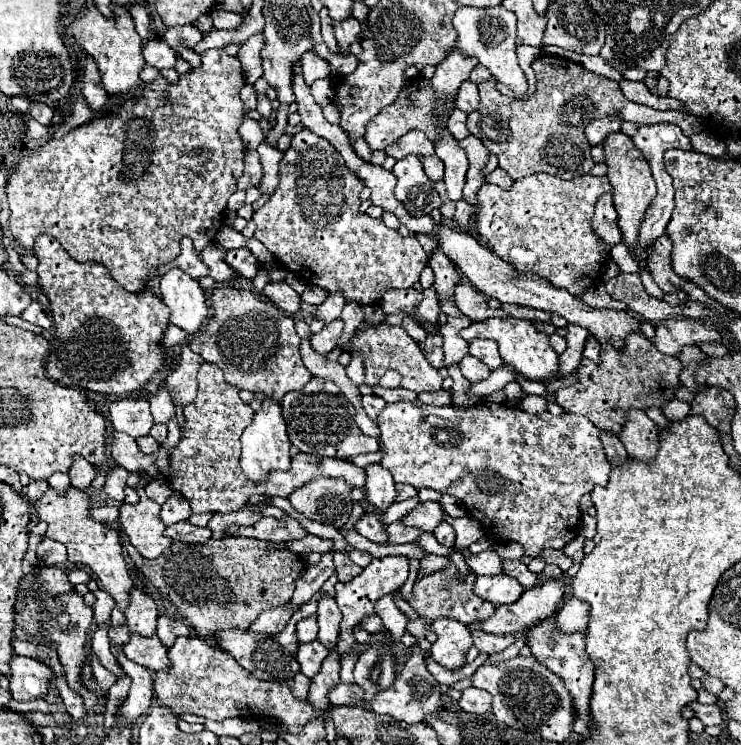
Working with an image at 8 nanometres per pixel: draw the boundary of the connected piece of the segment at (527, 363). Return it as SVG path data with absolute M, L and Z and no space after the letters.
M516 317L486 319L486 321L472 323L470 327L466 327L466 331L462 331L462 337L466 341L470 341L474 337L496 341L504 363L512 365L526 379L542 379L542 377L550 379L550 377L554 377L558 373L558 353L550 347L548 335L540 333L536 329L534 321L524 321L524 319L516 319Z

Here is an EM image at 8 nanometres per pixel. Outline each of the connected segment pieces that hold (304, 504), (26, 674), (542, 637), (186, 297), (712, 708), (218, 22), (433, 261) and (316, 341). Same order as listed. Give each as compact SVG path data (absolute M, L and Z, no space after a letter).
M318 477L304 483L288 499L304 517L340 529L352 513L350 491L352 487L344 479Z
M32 657L10 659L10 693L16 701L34 701L46 697L52 671L44 663Z
M552 613L550 617L542 619L538 625L530 627L528 631L524 631L526 645L532 649L532 655L536 657L538 663L542 663L550 671L554 671L564 681L566 689L572 695L572 705L574 705L576 717L590 715L590 699L592 699L592 683L594 683L594 663L586 655L586 649L584 649L586 633L584 631L576 631L576 633L568 635L564 631L558 631L556 629L556 621L558 621L558 613Z
M170 269L160 279L160 293L170 309L170 323L196 333L208 317L206 295L198 281L180 269Z
M694 701L694 703L690 703L690 709L704 725L722 725L724 723L724 713L718 705L702 705L702 703Z
M214 11L212 21L216 29L234 29L238 23L242 23L242 15L234 15L230 11Z
M436 247L432 253L430 253L430 263L428 263L436 275L436 281L434 281L434 287L436 287L436 293L440 299L446 299L446 297L452 297L454 299L454 287L458 285L458 269L456 265L450 261L450 257L446 257L446 253Z
M332 321L332 323L328 323L320 333L316 333L316 335L310 337L312 349L314 349L316 353L320 353L320 355L330 353L330 351L336 347L336 341L338 341L342 329L344 329L344 323L342 323L342 321Z

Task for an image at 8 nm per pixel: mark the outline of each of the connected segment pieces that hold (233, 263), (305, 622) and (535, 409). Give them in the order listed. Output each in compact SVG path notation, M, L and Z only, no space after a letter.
M246 247L226 251L224 259L226 259L226 263L228 263L236 273L240 273L242 277L248 277L248 279L252 279L252 277L256 275L258 267L260 267L258 259L256 259L256 257L250 253L250 249L246 249Z
M316 615L308 617L308 619L302 619L302 623L298 623L298 629L296 629L296 635L300 639L300 643L310 643L316 639L316 633L318 633L318 625L316 625Z
M527 395L522 400L521 408L531 414L540 414L547 411L547 400L538 395Z

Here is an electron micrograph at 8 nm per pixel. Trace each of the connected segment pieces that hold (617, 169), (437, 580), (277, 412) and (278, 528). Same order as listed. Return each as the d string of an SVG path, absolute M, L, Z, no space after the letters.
M612 133L604 141L604 153L606 153L606 167L608 167L608 181L612 185L614 195L614 207L618 211L618 225L624 235L624 243L634 243L638 237L638 227L642 223L642 215L646 215L646 205L656 195L656 183L652 179L650 165L646 163L644 155L634 147L634 141L624 133Z
M450 563L448 567L444 567L444 569L436 571L436 573L430 573L426 577L416 579L414 591L412 591L410 599L408 599L408 603L424 619L452 617L452 619L458 619L464 625L472 623L474 619L488 619L494 613L496 607L490 601L484 601L474 593L474 579L476 577L478 575L474 571L468 571L468 575L464 579L458 579L458 569L456 569L454 563Z
M266 397L262 401L262 409L254 413L252 423L242 433L242 457L240 467L244 475L252 481L266 481L268 471L272 469L290 469L290 439L286 433L286 423L282 417L280 401Z
M262 517L258 523L244 527L244 525L236 525L236 527L228 527L226 535L230 537L254 537L254 539L262 539L262 541L270 541L270 543L286 543L286 541L296 541L306 537L306 531L300 527L300 523L292 517Z

